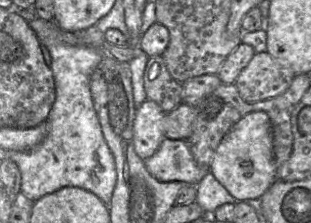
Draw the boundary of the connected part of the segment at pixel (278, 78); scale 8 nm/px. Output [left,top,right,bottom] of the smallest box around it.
[234,52,295,103]

